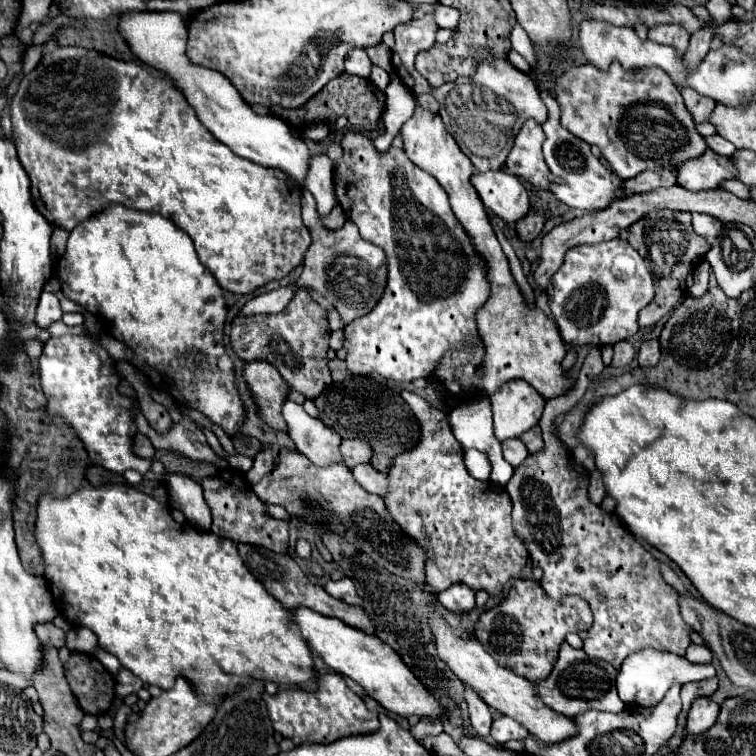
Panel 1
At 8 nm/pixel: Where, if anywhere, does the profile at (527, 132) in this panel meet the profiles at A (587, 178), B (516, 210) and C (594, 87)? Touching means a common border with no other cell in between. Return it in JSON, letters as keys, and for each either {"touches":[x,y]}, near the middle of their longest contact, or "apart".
{"A":{"touches":[543,153]},"B":{"touches":[511,173]},"C":"apart"}

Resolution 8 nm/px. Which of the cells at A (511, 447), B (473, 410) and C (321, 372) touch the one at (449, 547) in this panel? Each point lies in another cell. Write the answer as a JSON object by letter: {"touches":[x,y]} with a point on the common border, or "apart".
{"A":"apart","B":{"touches":[453,433]},"C":"apart"}

